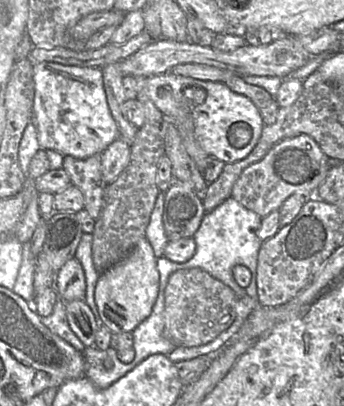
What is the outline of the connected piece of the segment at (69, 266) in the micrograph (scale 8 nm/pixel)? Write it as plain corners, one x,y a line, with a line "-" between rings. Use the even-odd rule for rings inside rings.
75,256
69,259
57,273
56,285
64,302
85,300
86,276
81,263

